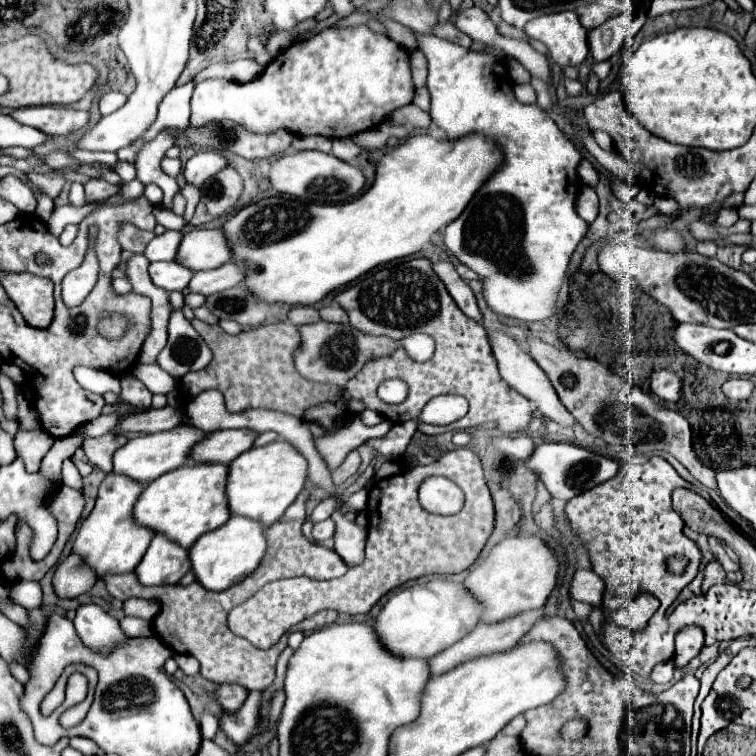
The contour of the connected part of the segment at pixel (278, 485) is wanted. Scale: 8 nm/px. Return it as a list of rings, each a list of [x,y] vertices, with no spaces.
[[[277,440],[261,448],[251,448],[229,464],[229,478],[227,478],[229,508],[233,514],[247,516],[251,520],[263,522],[265,526],[271,526],[295,502],[305,484],[307,484],[307,460],[301,452],[295,450],[295,446]]]

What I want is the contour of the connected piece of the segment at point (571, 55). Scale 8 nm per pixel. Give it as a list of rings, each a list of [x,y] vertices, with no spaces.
[[[575,12],[539,16],[525,26],[529,38],[541,40],[549,48],[549,58],[559,66],[579,66],[587,54],[587,30]]]

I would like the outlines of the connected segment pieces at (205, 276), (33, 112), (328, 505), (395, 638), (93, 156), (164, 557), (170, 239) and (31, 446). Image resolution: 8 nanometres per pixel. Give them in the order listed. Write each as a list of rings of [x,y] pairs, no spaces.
[[[231,260],[231,262],[223,264],[221,268],[195,272],[193,280],[189,282],[189,288],[191,288],[191,292],[199,292],[199,294],[209,296],[209,294],[215,294],[215,292],[223,292],[227,288],[241,286],[245,272],[247,272],[245,266]]]
[[[29,106],[29,108],[13,110],[11,116],[21,124],[57,136],[69,136],[75,130],[85,128],[89,122],[89,112],[81,112],[65,106]]]
[[[329,497],[322,502],[319,502],[314,508],[313,514],[311,514],[311,522],[315,524],[331,517],[336,506],[337,499],[333,497]]]
[[[433,578],[393,594],[377,616],[375,632],[379,640],[397,656],[431,658],[467,636],[467,632],[479,624],[479,616],[483,616],[483,608],[479,608],[479,602],[463,588],[463,584]]]
[[[76,150],[69,154],[72,158],[79,160],[82,164],[101,163],[107,166],[113,166],[117,162],[117,154],[113,152],[90,152],[85,150]]]
[[[155,534],[135,572],[141,584],[161,586],[177,584],[185,572],[189,572],[189,568],[191,560],[187,556],[187,548],[173,542],[165,534]]]
[[[167,230],[165,234],[161,236],[155,236],[149,246],[145,248],[145,256],[151,260],[151,262],[157,262],[157,260],[175,260],[175,254],[177,254],[177,248],[181,244],[181,238],[183,234],[181,232],[173,232],[173,230]]]
[[[43,428],[37,430],[19,430],[15,436],[15,450],[17,456],[23,458],[27,472],[37,472],[43,456],[51,448],[55,438],[51,438]]]

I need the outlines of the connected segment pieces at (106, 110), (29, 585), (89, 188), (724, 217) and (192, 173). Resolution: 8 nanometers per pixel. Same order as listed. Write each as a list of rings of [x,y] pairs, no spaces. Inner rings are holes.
[[[109,92],[109,94],[105,94],[101,98],[99,110],[101,110],[101,114],[111,114],[117,108],[121,108],[125,102],[127,102],[127,96],[125,94],[121,94],[121,92]]]
[[[19,580],[11,588],[11,598],[23,608],[39,608],[41,606],[41,586],[35,580]]]
[[[91,178],[89,182],[85,182],[85,198],[87,202],[99,202],[105,200],[113,194],[119,192],[119,186],[113,186],[109,182],[105,182],[103,178]]]
[[[721,208],[719,212],[717,212],[717,224],[719,226],[725,226],[725,228],[729,228],[729,226],[733,226],[735,222],[739,220],[739,216],[737,216],[737,210],[735,208]]]
[[[199,152],[185,164],[185,178],[189,184],[201,186],[215,172],[229,166],[229,160],[219,152]]]

